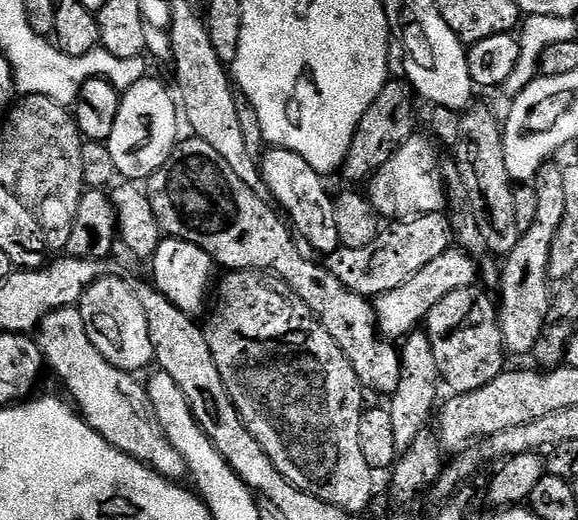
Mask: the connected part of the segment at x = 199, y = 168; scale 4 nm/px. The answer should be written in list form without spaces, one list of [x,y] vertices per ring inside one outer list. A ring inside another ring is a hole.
[[[195,138],[187,139],[181,139],[177,143],[170,158],[166,158],[164,165],[146,184],[150,206],[154,210],[154,218],[158,218],[161,229],[169,237],[176,237],[200,247],[219,267],[221,264],[224,270],[237,272],[255,270],[261,274],[271,274],[273,277],[281,276],[289,284],[287,287],[328,331],[330,338],[338,342],[342,354],[346,354],[346,358],[352,363],[352,370],[361,388],[369,393],[395,392],[401,374],[400,353],[387,339],[381,337],[376,326],[375,307],[365,297],[346,290],[346,286],[342,286],[342,282],[338,282],[338,278],[334,278],[334,274],[330,274],[323,263],[315,264],[314,261],[307,260],[300,253],[301,245],[293,229],[286,223],[285,217],[268,200],[258,198],[258,194],[254,194],[254,190],[250,190],[250,186],[246,186],[246,182],[242,182],[242,178],[238,178],[234,170],[230,170],[230,166],[211,146],[206,146],[206,142]]]

